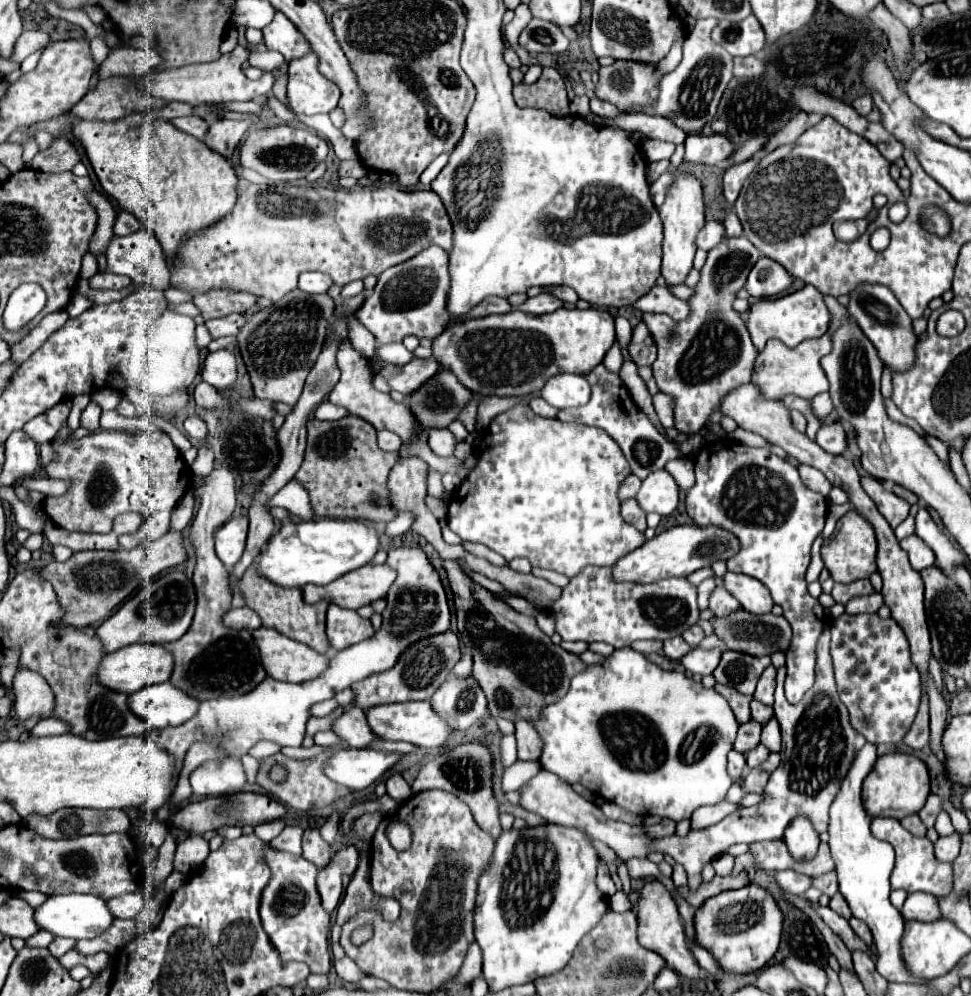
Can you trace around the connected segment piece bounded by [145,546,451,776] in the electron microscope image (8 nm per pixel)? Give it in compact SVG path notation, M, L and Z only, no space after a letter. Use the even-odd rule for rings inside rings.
M411 546L393 548L389 550L385 564L397 572L397 580L391 584L385 596L387 606L383 610L381 628L375 632L373 638L335 652L329 658L329 666L323 674L301 684L265 678L261 684L257 684L257 688L253 688L253 692L245 696L201 702L197 714L191 720L183 722L181 726L167 726L163 730L149 728L145 738L153 740L163 752L175 758L173 776L179 774L183 758L191 744L195 742L215 744L229 758L245 756L247 750L255 746L259 740L271 740L279 746L301 746L305 736L305 724L311 716L313 704L333 698L337 692L349 688L359 680L369 678L371 674L391 670L397 664L399 656L421 638L447 632L451 624L447 594L441 584L439 572L433 568L427 554L421 548Z

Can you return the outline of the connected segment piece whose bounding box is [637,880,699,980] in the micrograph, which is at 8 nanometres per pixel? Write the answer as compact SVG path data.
M659 880L645 882L643 888L637 892L637 938L645 948L663 956L667 966L673 968L675 972L679 972L681 976L685 976L689 980L699 978L699 966L687 946L685 928L683 928L681 916L677 912L677 902L671 896L671 892L665 888L665 884Z

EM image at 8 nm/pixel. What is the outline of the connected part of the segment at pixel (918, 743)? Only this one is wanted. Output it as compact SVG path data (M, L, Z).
M927 698L921 700L919 712L917 712L917 716L915 716L909 732L905 734L903 742L909 748L915 748L915 750L921 750L923 746L929 744L929 706L927 706Z

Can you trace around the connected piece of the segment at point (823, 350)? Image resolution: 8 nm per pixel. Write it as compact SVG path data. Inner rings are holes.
M825 296L825 304L827 304L827 308L829 308L829 312L833 316L833 322L831 322L827 334L823 334L821 338L803 340L795 348L789 348L789 346L785 346L779 340L769 340L767 346L755 358L751 384L759 388L759 392L761 392L761 396L765 400L783 400L787 394L793 394L793 396L811 400L813 396L829 390L829 384L825 380L825 372L823 372L819 360L825 354L829 354L829 348L831 348L831 332L833 332L833 328L837 328L839 320L845 318L847 312L845 312L845 306L841 306L837 302L837 298L833 298L833 296Z

